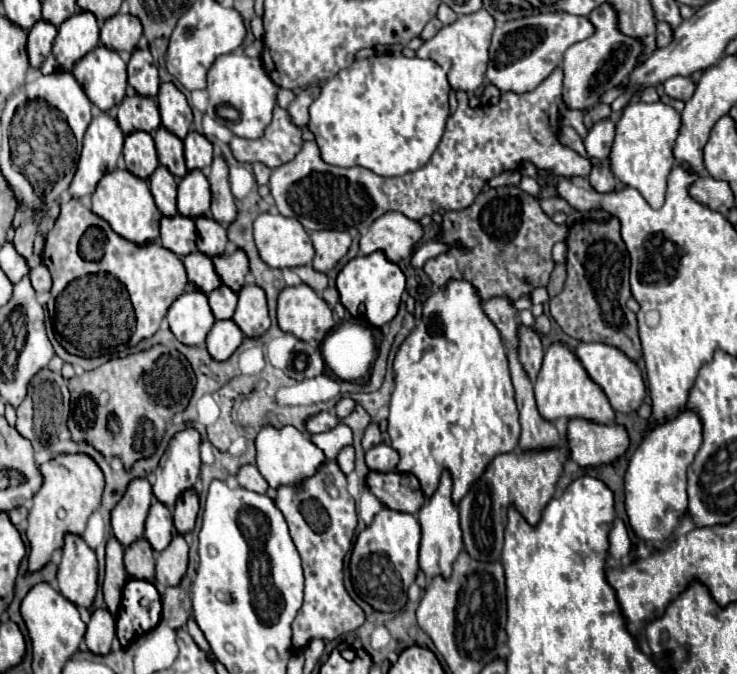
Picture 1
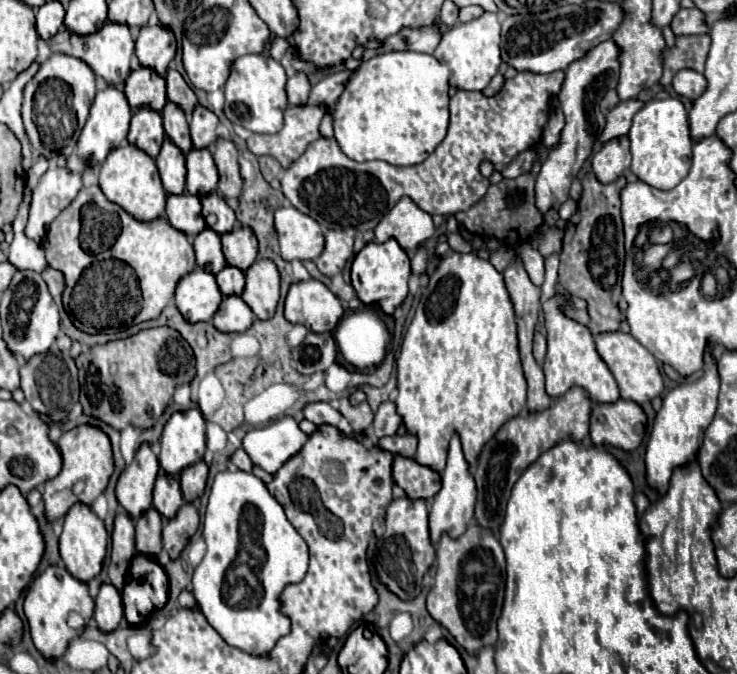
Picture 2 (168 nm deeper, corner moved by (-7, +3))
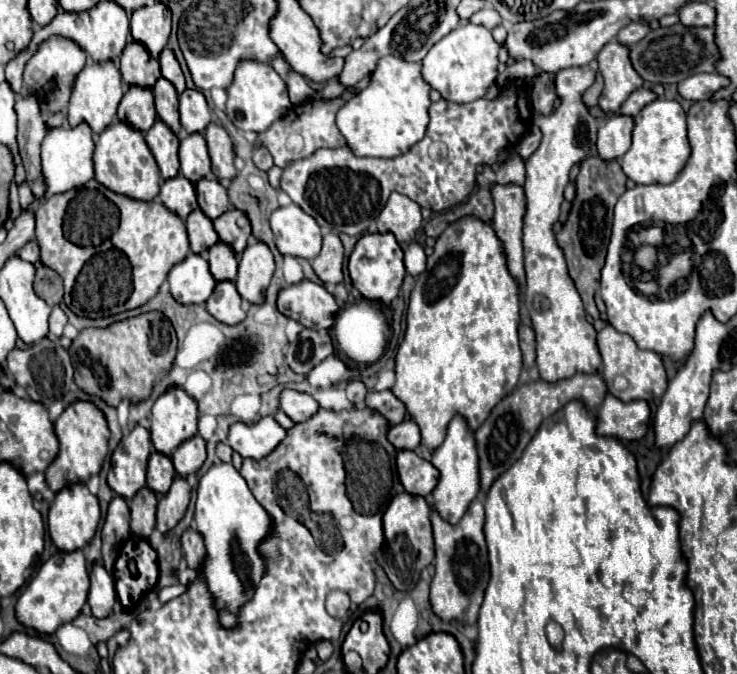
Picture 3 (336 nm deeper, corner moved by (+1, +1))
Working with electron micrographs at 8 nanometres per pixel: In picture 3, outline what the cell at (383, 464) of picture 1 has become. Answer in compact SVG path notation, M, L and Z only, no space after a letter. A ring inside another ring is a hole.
M404 420L404 422L390 428L388 440L398 450L416 450L420 446L420 428L412 420Z

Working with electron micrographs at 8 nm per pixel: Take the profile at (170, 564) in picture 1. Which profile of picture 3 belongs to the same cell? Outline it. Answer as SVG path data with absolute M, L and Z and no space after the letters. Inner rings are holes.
M176 474L174 476L174 482L172 482L172 488L164 494L164 496L158 496L158 512L156 512L156 528L166 532L166 530L172 530L176 526L176 522L184 516L186 508L188 508L188 502L190 502L190 484L184 476Z

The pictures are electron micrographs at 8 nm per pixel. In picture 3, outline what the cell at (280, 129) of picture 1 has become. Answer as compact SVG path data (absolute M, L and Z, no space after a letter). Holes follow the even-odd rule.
M332 98L332 100L314 100L296 106L290 110L284 118L276 120L272 128L262 132L258 136L260 144L270 150L274 156L274 164L280 168L286 168L288 164L312 156L312 152L320 148L342 148L344 146L344 136L340 136L340 130L336 128L336 112L346 104L346 100Z

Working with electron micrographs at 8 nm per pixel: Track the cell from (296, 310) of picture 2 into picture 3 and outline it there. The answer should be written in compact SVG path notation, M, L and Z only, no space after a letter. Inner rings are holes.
M302 280L280 290L278 310L288 318L298 320L306 328L328 330L332 328L340 306L324 286L314 284L310 280Z

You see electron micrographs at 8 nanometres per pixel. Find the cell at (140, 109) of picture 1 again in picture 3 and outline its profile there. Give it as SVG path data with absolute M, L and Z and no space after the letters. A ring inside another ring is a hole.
M128 42L120 56L120 72L126 84L138 84L152 88L160 78L160 62L148 56L144 44Z

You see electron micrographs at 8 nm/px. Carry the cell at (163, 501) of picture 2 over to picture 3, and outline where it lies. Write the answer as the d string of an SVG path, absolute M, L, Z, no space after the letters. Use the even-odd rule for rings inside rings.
M152 452L148 460L148 488L154 492L168 492L172 486L172 480L176 476L174 464L170 456L160 456L160 452Z

